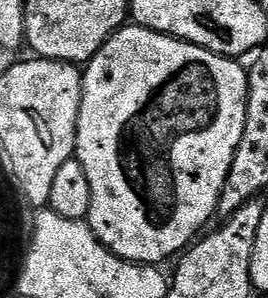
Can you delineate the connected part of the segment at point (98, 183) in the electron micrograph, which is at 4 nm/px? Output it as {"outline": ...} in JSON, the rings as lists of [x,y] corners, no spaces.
{"outline":[[[127,24],[117,30],[96,52],[96,56],[85,63],[82,76],[82,99],[78,113],[78,135],[74,141],[76,157],[88,175],[88,185],[92,188],[92,208],[88,225],[94,235],[112,251],[129,262],[162,264],[165,258],[185,251],[207,229],[206,221],[215,217],[218,201],[226,183],[236,148],[244,136],[246,123],[246,97],[250,95],[250,80],[245,65],[241,61],[214,54],[191,42],[169,34],[157,34],[155,30],[137,24]]]}

